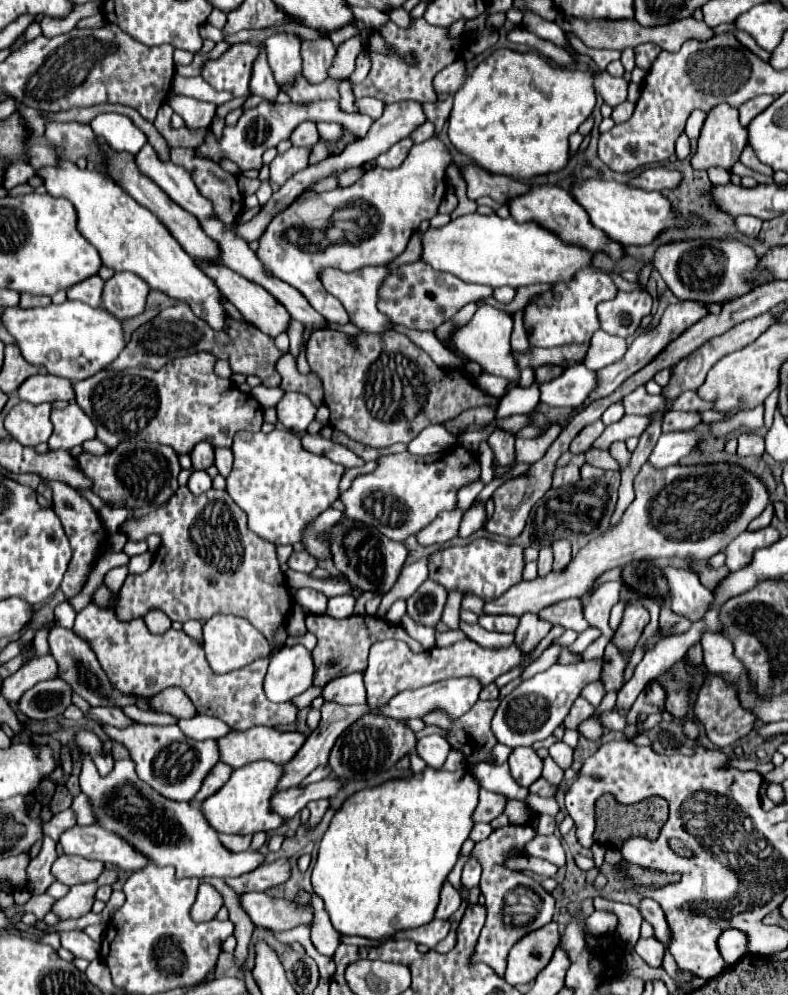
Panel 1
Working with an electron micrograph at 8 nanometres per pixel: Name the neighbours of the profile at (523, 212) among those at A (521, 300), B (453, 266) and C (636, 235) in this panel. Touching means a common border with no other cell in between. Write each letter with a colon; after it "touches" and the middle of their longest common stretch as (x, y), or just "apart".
A: apart
B: touches (552, 231)
C: touches (592, 222)

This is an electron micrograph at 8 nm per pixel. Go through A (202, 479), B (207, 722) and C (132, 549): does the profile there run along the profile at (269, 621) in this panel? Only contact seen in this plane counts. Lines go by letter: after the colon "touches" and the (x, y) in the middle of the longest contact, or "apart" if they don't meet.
A: touches (196, 494)
B: apart
C: touches (136, 539)

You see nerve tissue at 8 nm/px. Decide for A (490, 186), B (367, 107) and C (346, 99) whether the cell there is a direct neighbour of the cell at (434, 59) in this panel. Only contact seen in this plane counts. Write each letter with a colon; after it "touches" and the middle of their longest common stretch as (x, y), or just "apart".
A: apart
B: touches (373, 97)
C: touches (352, 91)

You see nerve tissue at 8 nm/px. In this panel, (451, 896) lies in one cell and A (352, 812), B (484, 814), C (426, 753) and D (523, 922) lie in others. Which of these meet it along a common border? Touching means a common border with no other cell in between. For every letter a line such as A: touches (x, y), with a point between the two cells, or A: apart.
A: touches (439, 899)
B: apart
C: apart
D: touches (453, 885)

